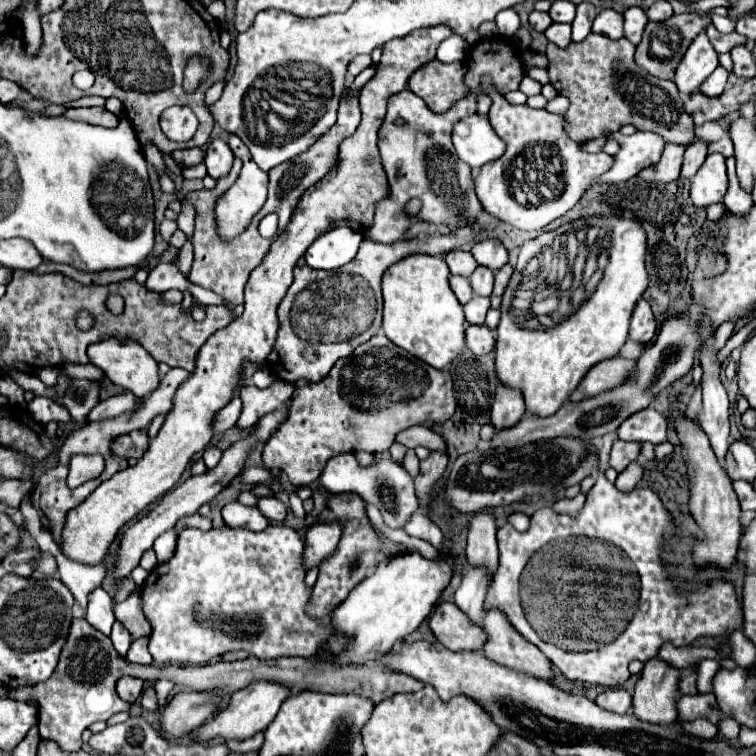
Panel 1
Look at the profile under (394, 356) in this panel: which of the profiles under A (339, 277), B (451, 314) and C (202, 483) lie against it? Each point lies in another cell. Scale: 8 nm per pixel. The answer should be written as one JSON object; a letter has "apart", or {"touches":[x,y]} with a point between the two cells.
{"A":{"touches":[343,357]},"B":{"touches":[412,353]},"C":{"touches":[280,424]}}

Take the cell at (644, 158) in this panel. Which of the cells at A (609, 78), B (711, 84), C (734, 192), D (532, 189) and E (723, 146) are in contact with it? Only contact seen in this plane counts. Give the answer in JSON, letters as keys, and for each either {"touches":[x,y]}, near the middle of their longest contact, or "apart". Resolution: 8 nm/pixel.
{"A":{"touches":[654,133]},"B":"apart","C":"apart","D":{"touches":[606,170]},"E":"apart"}

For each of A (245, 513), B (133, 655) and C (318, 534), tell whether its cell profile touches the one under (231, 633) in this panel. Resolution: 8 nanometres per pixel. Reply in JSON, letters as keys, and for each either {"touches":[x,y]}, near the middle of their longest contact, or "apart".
{"A":{"touches":[247,528]},"B":{"touches":[149,651]},"C":{"touches":[302,554]}}

